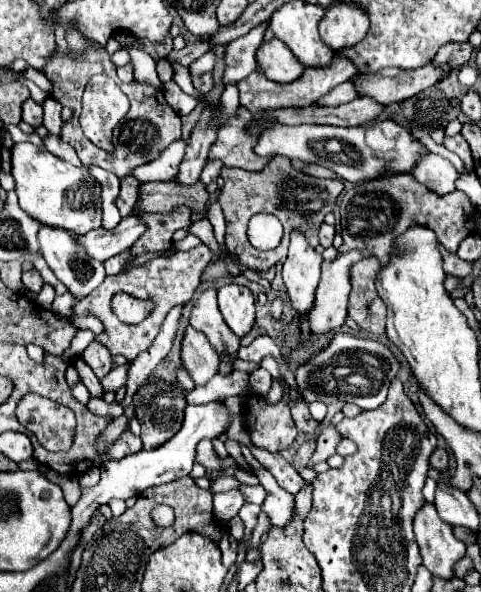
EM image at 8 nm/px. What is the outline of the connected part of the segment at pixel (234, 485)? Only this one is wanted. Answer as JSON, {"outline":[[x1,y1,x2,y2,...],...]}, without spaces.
{"outline":[[216,477,212,483,210,483,210,491,212,493,218,493,218,491,230,491,230,489,238,489,240,483,234,479,234,477]]}

